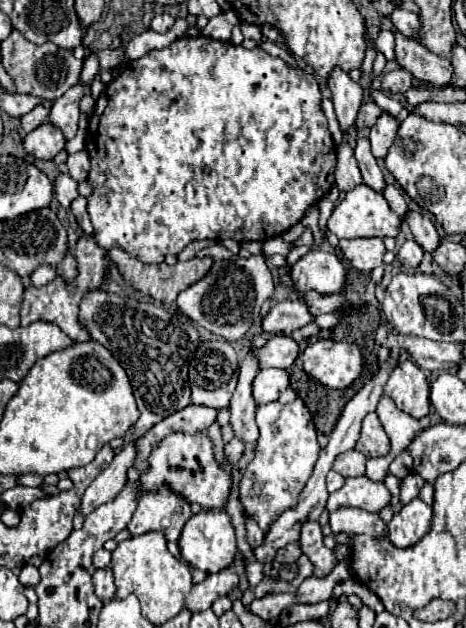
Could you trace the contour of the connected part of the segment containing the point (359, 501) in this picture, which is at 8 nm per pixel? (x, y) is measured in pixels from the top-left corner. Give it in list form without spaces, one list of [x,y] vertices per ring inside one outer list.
[[[367,476],[345,478],[345,484],[329,494],[327,510],[335,512],[337,508],[363,508],[369,512],[379,512],[387,506],[391,494],[383,482],[371,482]]]

